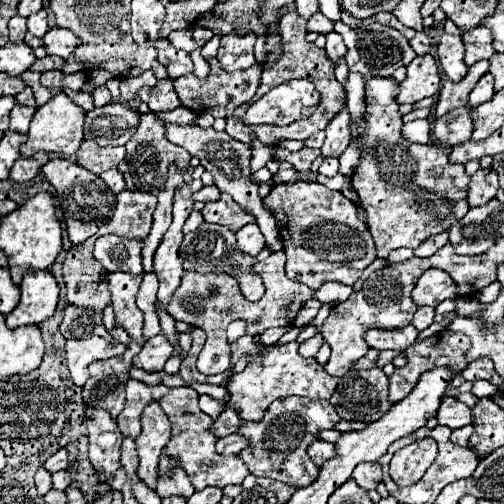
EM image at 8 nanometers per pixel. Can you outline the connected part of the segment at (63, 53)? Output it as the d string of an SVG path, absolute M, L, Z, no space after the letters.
M52 27L42 37L42 41L48 55L58 55L62 59L68 59L74 53L74 49L82 45L82 41L70 29L62 29L62 27Z

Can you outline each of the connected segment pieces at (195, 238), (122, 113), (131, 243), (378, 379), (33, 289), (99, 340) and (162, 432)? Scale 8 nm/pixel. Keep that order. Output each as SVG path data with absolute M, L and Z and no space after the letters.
M202 223L196 231L184 235L180 257L182 257L184 269L188 269L188 271L198 271L198 273L222 271L222 273L236 277L240 291L248 301L258 301L264 295L264 283L262 283L260 275L252 269L256 265L256 257L250 257L250 255L242 253L240 249L236 249L236 235L226 227Z
M108 103L86 113L86 139L98 145L126 145L140 123L138 113L122 103Z
M104 235L96 239L94 257L112 273L112 271L128 271L140 275L143 271L142 251L143 241L128 239L118 235Z
M378 367L366 371L350 369L340 379L330 403L336 407L340 419L378 421L392 407L388 399L388 377Z
M30 271L22 279L22 299L18 307L6 315L6 325L18 329L22 325L40 325L54 315L60 287L50 271Z
M92 335L88 339L68 339L66 341L66 359L70 377L78 387L84 387L88 377L88 365L92 361L110 359L116 355L122 355L126 351L126 345L120 341L110 341L100 335Z
M152 403L150 407L144 409L142 433L136 439L136 451L140 457L136 473L138 473L138 479L144 481L150 489L156 489L160 451L168 441L170 441L168 417L158 403Z

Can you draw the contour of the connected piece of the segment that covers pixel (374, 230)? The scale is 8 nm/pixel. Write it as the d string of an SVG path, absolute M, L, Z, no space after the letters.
M368 77L366 79L366 113L364 127L350 123L350 137L360 141L360 163L352 173L352 185L360 195L360 207L366 211L366 225L376 245L376 255L386 259L390 251L408 247L416 249L430 235L448 231L452 223L462 219L468 211L466 193L470 177L464 165L454 165L448 161L450 147L444 145L416 145L402 137L402 115L398 113L398 81L394 77Z

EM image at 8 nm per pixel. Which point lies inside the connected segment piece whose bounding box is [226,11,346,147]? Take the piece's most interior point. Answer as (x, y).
(301, 60)

